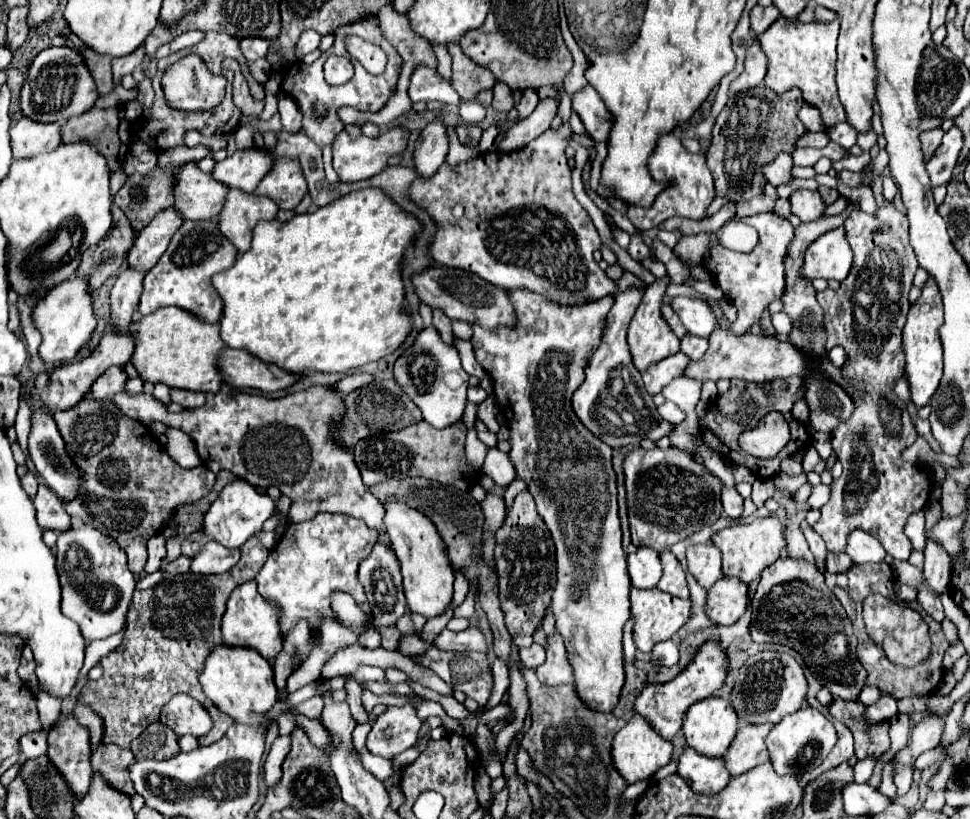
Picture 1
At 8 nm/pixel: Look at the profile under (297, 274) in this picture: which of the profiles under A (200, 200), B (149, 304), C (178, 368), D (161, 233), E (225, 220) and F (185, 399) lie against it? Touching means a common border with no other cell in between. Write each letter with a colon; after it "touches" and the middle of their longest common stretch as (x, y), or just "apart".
A: apart
B: touches (216, 292)
C: touches (219, 335)
D: apart
E: touches (253, 230)
F: apart

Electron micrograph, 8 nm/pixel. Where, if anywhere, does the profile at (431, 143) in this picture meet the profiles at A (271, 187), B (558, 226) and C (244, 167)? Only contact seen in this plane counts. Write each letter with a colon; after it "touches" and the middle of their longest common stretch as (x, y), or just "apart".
A: apart
B: touches (433, 175)
C: apart

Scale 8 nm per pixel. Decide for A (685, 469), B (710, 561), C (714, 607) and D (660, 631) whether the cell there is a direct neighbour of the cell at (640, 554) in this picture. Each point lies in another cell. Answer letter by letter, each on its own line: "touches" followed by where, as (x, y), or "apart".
A: touches (647, 546)
B: apart
C: apart
D: touches (644, 588)

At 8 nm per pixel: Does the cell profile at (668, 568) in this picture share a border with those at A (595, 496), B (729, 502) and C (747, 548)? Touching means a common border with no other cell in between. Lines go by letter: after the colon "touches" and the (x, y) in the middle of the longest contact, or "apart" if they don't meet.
A: apart
B: apart
C: apart

